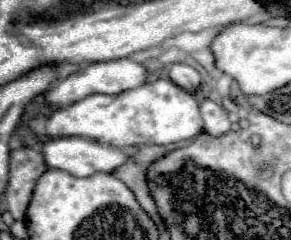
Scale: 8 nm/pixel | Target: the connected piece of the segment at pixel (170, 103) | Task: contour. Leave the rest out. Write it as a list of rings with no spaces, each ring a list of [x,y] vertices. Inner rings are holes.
[[[172,80],[148,82],[140,88],[126,90],[114,96],[90,94],[66,108],[56,108],[50,116],[34,116],[28,122],[32,134],[62,138],[62,136],[86,136],[100,144],[116,148],[140,146],[140,144],[172,144],[198,136],[202,132],[202,118],[198,102],[192,94],[184,92]]]

